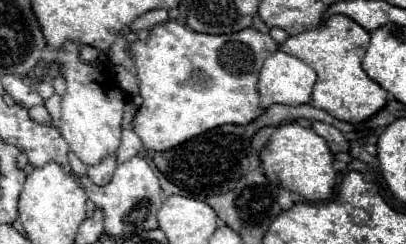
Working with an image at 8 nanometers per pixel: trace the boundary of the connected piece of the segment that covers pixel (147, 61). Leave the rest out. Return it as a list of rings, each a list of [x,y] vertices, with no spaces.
[[[168,20],[150,30],[146,42],[130,44],[138,68],[140,94],[144,98],[132,128],[146,152],[170,150],[198,134],[224,124],[250,124],[264,114],[256,82],[264,60],[278,50],[270,34],[244,28],[238,34],[200,34]]]

